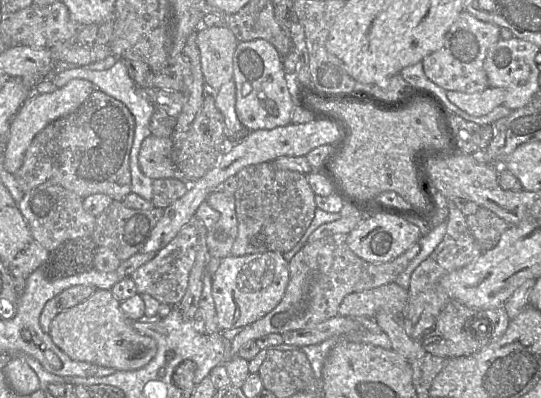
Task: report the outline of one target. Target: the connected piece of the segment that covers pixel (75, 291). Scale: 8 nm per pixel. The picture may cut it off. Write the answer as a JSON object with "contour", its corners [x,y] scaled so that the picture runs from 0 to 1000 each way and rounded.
{"contour":[[[165,716],[133,719],[91,754],[74,794],[74,817],[91,837],[98,802],[115,781],[133,774],[163,751],[179,726]]]}

